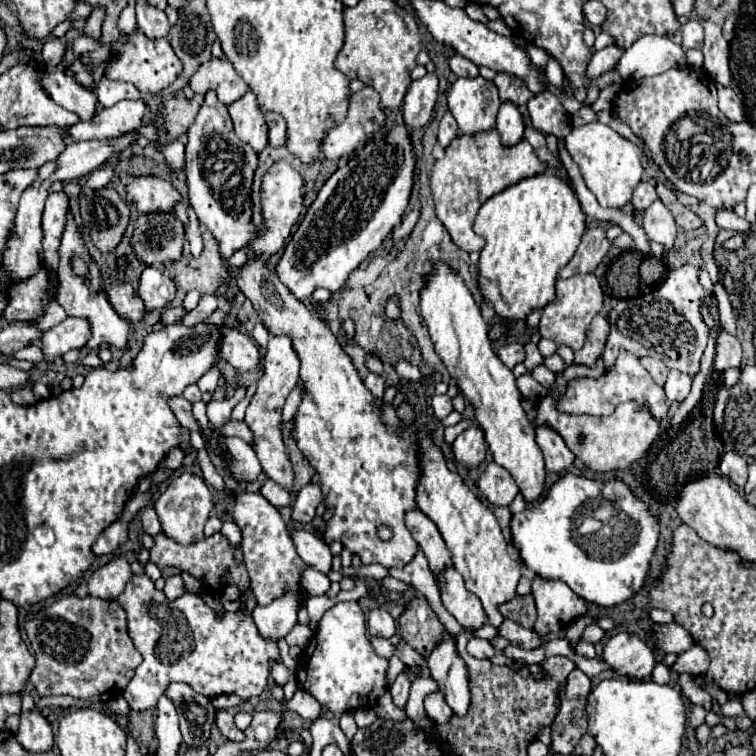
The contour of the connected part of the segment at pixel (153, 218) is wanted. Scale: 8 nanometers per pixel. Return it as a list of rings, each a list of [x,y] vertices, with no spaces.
[[[141,214],[133,226],[133,252],[147,266],[153,262],[163,264],[165,260],[179,260],[183,250],[183,234],[183,224],[175,214]]]

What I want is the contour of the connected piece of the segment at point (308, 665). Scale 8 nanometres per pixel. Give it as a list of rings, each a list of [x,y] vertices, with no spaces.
[[[339,602],[323,614],[317,632],[313,634],[311,644],[303,650],[299,662],[303,664],[297,668],[299,686],[323,708],[333,712],[335,718],[343,712],[375,708],[379,698],[389,690],[389,662],[373,652],[367,638],[365,616],[357,602]]]

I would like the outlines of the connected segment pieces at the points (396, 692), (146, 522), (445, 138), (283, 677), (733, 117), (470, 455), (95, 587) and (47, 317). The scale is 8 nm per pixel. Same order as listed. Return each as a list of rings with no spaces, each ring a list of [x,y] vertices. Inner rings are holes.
[[[399,674],[397,676],[397,680],[391,684],[391,698],[393,698],[393,704],[397,706],[397,708],[405,708],[405,704],[407,704],[407,698],[409,698],[409,688],[411,688],[411,682],[409,682],[409,678],[405,676],[405,674]]]
[[[145,508],[145,512],[141,514],[141,522],[149,536],[157,536],[161,532],[161,526],[159,526],[159,520],[157,520],[157,514],[153,508]]]
[[[445,112],[445,116],[441,118],[441,122],[439,122],[439,144],[443,146],[443,148],[447,148],[449,146],[449,142],[457,136],[457,122],[455,122],[455,118],[453,118],[453,114],[449,114],[449,112]]]
[[[275,662],[275,664],[271,666],[271,678],[273,678],[273,682],[279,684],[279,686],[285,686],[285,684],[287,684],[289,672],[287,672],[287,668],[285,668],[283,662]]]
[[[719,86],[719,110],[731,120],[731,122],[741,122],[743,120],[743,102],[737,96],[737,92],[731,86]]]
[[[479,426],[463,430],[453,442],[455,462],[463,468],[475,468],[485,460],[485,434]]]
[[[125,558],[111,560],[89,576],[87,580],[89,596],[103,598],[103,600],[115,600],[125,590],[125,584],[129,582],[129,578],[131,578],[129,562]]]
[[[53,300],[53,302],[47,306],[45,314],[43,314],[37,322],[33,322],[33,326],[41,328],[41,330],[49,330],[49,328],[57,326],[59,322],[63,322],[65,318],[67,318],[67,314],[63,312],[63,308],[58,304],[58,302]]]

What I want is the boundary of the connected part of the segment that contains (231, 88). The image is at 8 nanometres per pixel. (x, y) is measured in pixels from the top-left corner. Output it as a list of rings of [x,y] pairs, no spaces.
[[[211,58],[209,62],[201,64],[197,74],[191,78],[191,88],[195,92],[213,90],[223,104],[235,102],[249,90],[227,58]]]

